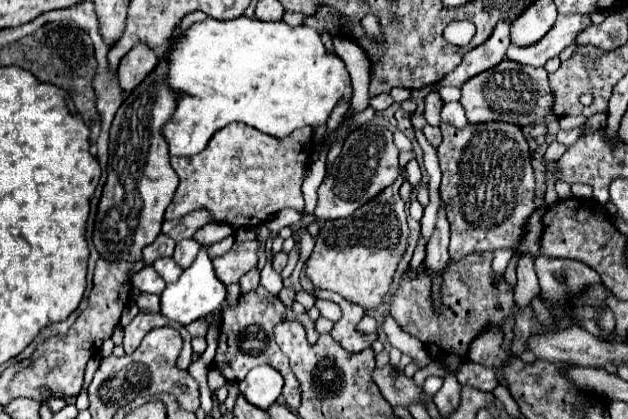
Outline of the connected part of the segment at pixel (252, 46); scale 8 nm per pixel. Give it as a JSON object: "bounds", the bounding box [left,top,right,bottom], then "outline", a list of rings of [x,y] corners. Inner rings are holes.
{"bounds":[161,16,353,156],"outline":[[[247,16],[227,22],[207,18],[175,38],[163,58],[169,64],[167,86],[177,92],[177,108],[161,130],[171,156],[193,156],[201,152],[211,136],[231,122],[243,122],[269,136],[285,138],[297,128],[325,124],[339,98],[351,98],[353,94],[343,60],[337,54],[329,54],[321,36],[309,26],[291,28],[285,22],[261,22]]]}

